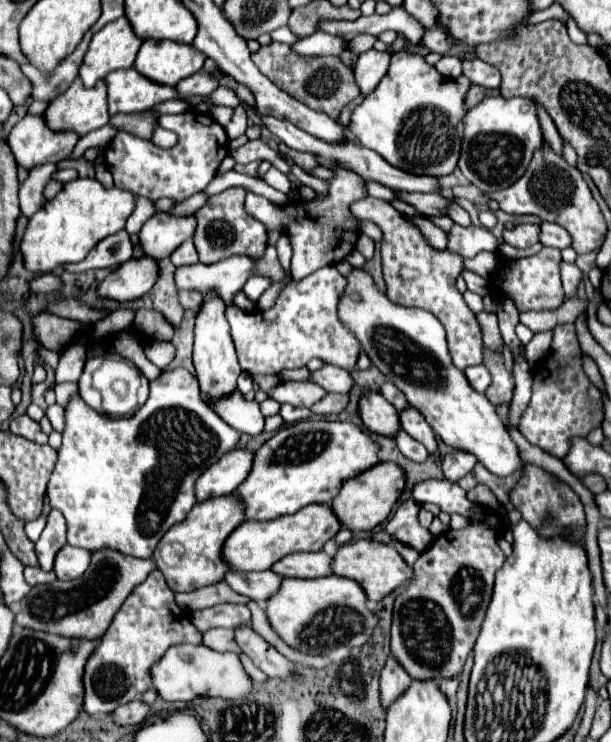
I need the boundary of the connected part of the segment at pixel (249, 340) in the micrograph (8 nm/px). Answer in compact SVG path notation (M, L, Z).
M331 265L301 281L289 281L281 289L275 305L263 313L247 313L235 306L228 307L225 314L231 325L241 369L255 375L277 375L285 369L305 367L311 359L321 359L327 365L353 371L361 345L337 317L341 289L345 289L345 277Z

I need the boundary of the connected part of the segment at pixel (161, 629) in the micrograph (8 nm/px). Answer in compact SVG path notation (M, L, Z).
M159 569L147 575L113 617L105 637L97 643L85 665L83 687L83 711L91 717L113 713L119 705L125 705L151 687L151 667L165 655L165 651L179 643L201 643L201 633L193 627L189 613L185 613L173 599L173 591L165 585Z

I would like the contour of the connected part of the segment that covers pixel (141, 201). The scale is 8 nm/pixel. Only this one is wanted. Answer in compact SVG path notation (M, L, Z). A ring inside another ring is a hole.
M137 195L137 197L135 197L135 209L133 209L133 213L131 213L125 229L127 229L131 235L133 235L133 233L139 233L141 225L143 225L147 219L151 219L155 213L157 213L155 203L153 203L151 199L145 199L145 197L139 197L139 195Z

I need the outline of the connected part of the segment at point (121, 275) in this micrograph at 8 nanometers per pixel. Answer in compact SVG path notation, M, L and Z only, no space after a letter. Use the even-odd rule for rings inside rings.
M149 257L129 259L125 265L107 275L99 287L97 295L113 301L135 301L143 297L157 279L157 263Z

